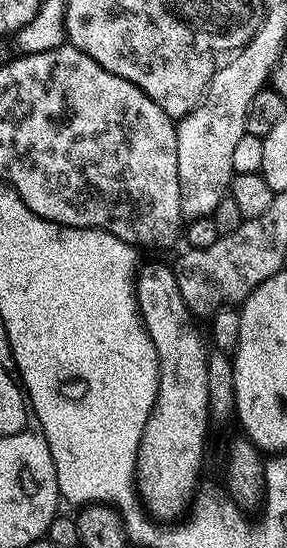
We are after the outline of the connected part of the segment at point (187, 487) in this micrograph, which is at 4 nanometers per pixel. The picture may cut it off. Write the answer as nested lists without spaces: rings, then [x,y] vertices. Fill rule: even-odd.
[[[143,265],[136,275],[136,297],[142,323],[158,349],[158,395],[140,436],[138,463],[134,466],[136,493],[151,518],[170,524],[181,519],[196,498],[194,489],[202,470],[206,426],[211,425],[206,367],[208,350],[202,347],[202,338],[194,331],[195,319],[180,296],[178,281],[169,265]]]

